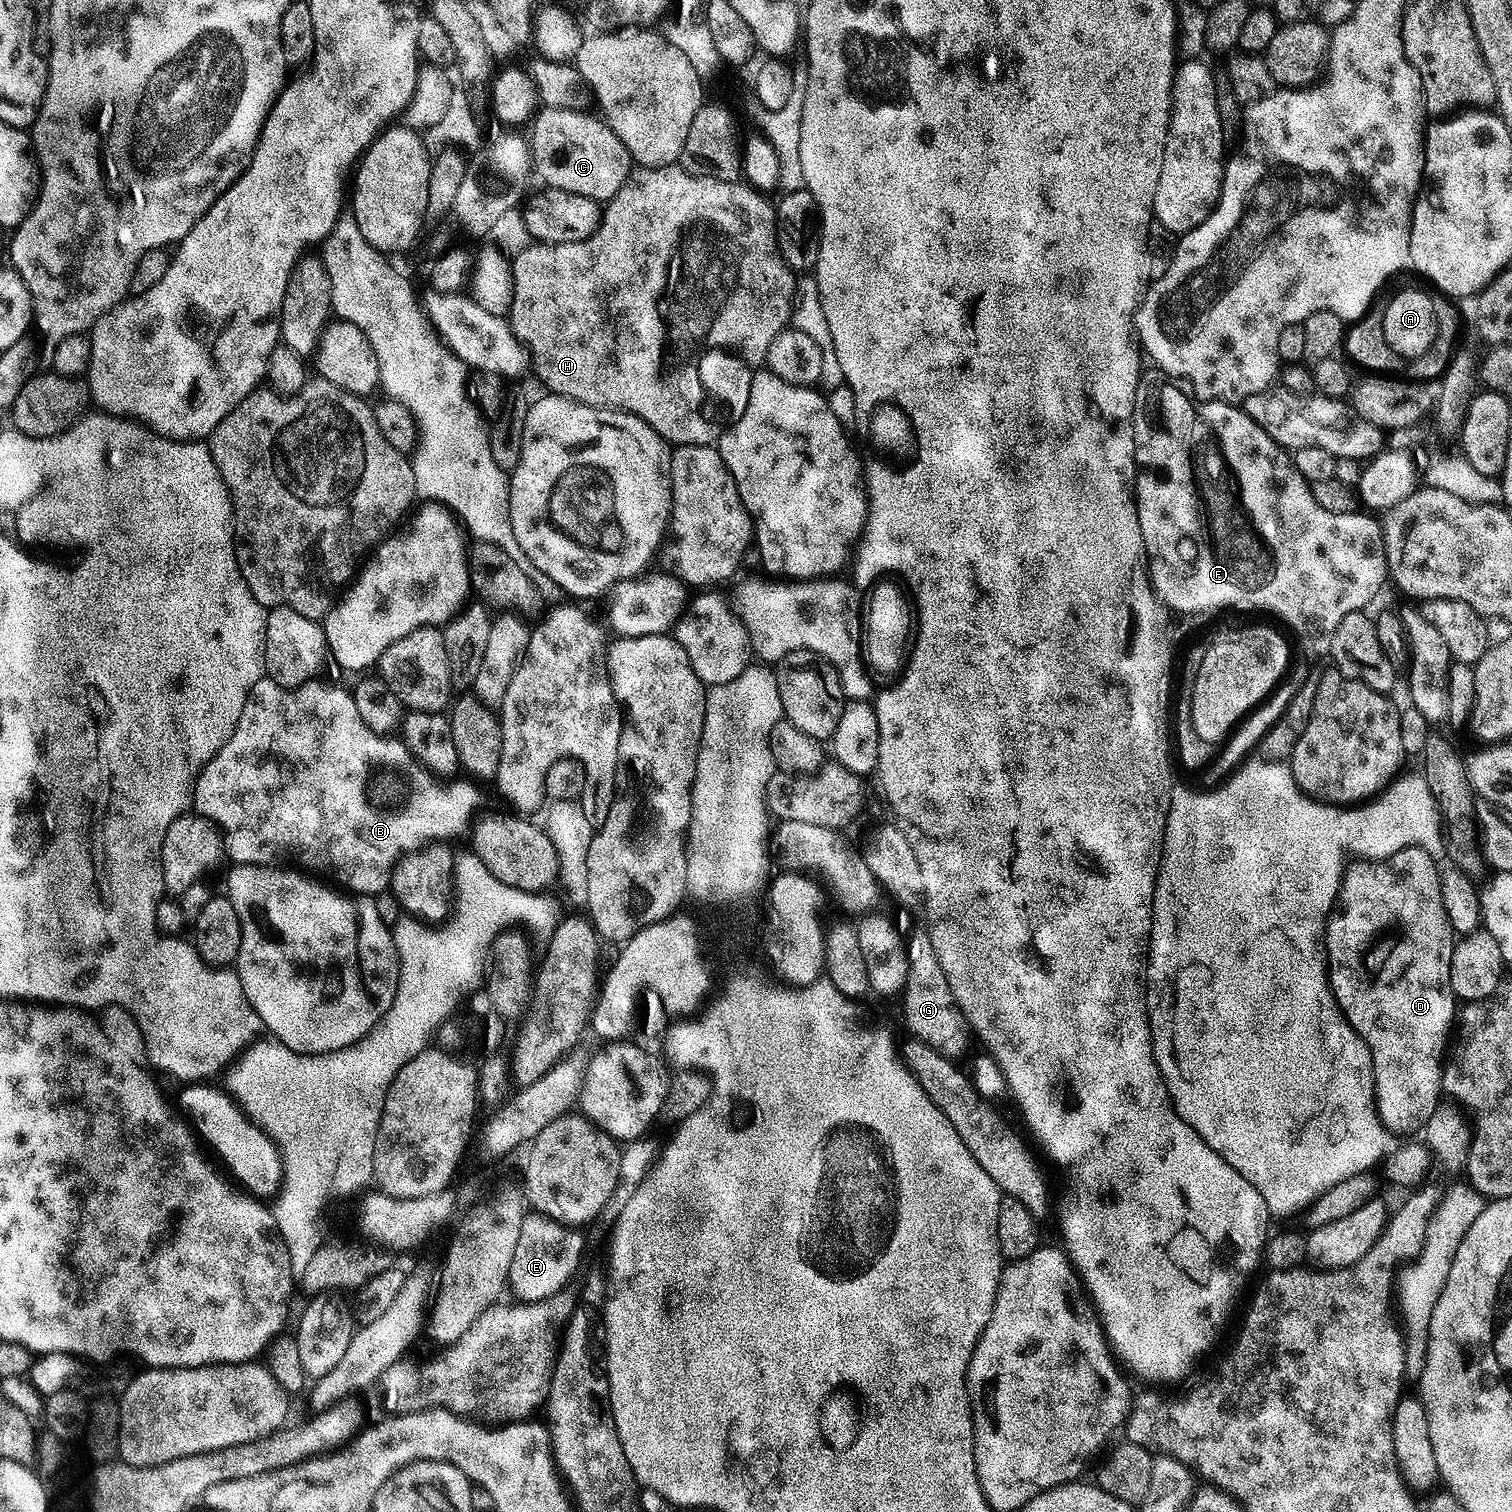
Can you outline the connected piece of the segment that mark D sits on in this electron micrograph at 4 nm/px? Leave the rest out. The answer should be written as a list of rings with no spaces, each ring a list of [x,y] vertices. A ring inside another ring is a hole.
[[[1407,848],[1406,850],[1402,850],[1398,854],[1394,854],[1393,856],[1388,856],[1384,860],[1373,860],[1371,858],[1356,858],[1351,861],[1345,867],[1344,877],[1340,880],[1340,892],[1336,895],[1336,903],[1333,907],[1332,914],[1328,918],[1328,923],[1324,930],[1324,951],[1328,958],[1328,983],[1332,985],[1332,993],[1334,993],[1338,998],[1338,1003],[1341,1008],[1344,1010],[1344,1015],[1348,1017],[1348,1021],[1350,1022],[1350,1026],[1353,1030],[1356,1031],[1357,1034],[1366,1042],[1366,1046],[1370,1050],[1370,1054],[1372,1055],[1372,1073],[1374,1074],[1374,1086],[1376,1087],[1376,1112],[1380,1115],[1380,1121],[1384,1123],[1384,1127],[1388,1129],[1389,1133],[1395,1134],[1396,1132],[1400,1136],[1400,1138],[1408,1138],[1411,1132],[1419,1133],[1421,1129],[1424,1127],[1424,1123],[1428,1121],[1430,1118],[1430,1114],[1434,1114],[1434,1110],[1439,1104],[1442,1102],[1442,1089],[1440,1087],[1440,1083],[1442,1082],[1442,1078],[1444,1077],[1444,1065],[1446,1063],[1446,1051],[1444,1052],[1444,1047],[1448,1044],[1448,1031],[1453,1031],[1454,1021],[1458,1016],[1458,1001],[1456,996],[1452,992],[1452,987],[1450,986],[1450,958],[1452,957],[1452,946],[1454,943],[1454,933],[1452,927],[1450,926],[1450,922],[1446,918],[1446,910],[1442,906],[1442,890],[1440,889],[1440,874],[1441,869],[1439,867],[1436,868],[1436,864],[1438,864],[1437,857],[1431,856],[1430,854],[1426,854],[1426,850],[1422,850],[1421,848]]]

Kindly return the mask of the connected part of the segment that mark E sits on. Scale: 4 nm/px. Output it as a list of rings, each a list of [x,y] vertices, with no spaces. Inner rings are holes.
[[[535,1210],[522,1218],[522,1231],[518,1233],[518,1247],[510,1262],[508,1288],[520,1302],[538,1302],[558,1294],[569,1287],[572,1275],[580,1268],[580,1259],[584,1256],[586,1236],[575,1227],[560,1224]]]

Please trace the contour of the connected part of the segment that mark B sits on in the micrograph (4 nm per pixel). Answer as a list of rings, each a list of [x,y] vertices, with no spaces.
[[[261,678],[250,690],[246,698],[246,706],[242,706],[242,718],[238,718],[238,726],[234,726],[234,734],[230,734],[226,746],[222,746],[222,750],[218,750],[218,754],[214,754],[214,758],[210,758],[208,765],[198,774],[192,791],[192,808],[195,815],[205,816],[230,837],[230,860],[232,856],[233,865],[299,866],[309,873],[319,874],[321,877],[329,876],[329,878],[324,877],[329,881],[337,880],[332,882],[349,893],[375,897],[376,893],[385,891],[391,885],[392,870],[404,853],[415,852],[417,848],[423,848],[425,844],[451,841],[451,836],[456,836],[464,827],[464,831],[469,827],[470,821],[478,812],[475,788],[477,785],[471,779],[456,778],[447,783],[450,785],[444,789],[440,785],[443,783],[432,776],[428,769],[422,767],[416,761],[416,757],[410,754],[403,739],[374,734],[374,730],[370,730],[370,726],[362,722],[362,717],[358,715],[358,706],[354,706],[354,698],[347,687],[334,688],[330,684],[320,683],[309,682],[299,684],[296,688],[283,688],[275,684],[273,680]]]

